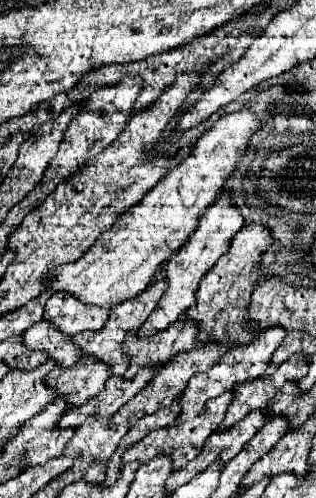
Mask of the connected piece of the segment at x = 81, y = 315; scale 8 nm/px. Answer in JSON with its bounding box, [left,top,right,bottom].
[44,293,110,337]

